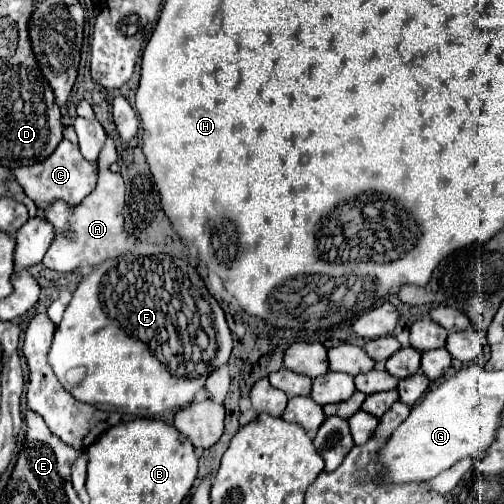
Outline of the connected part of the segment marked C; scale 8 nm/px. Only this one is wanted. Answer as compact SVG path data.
M63 139L53 151L53 155L49 155L41 163L13 169L13 175L17 177L25 193L35 201L37 209L43 211L45 207L49 207L49 203L53 203L53 199L61 199L69 203L69 207L75 207L77 203L81 203L81 199L85 199L93 191L97 183L97 161L89 163L87 159L81 157L79 145L71 143L69 139Z

